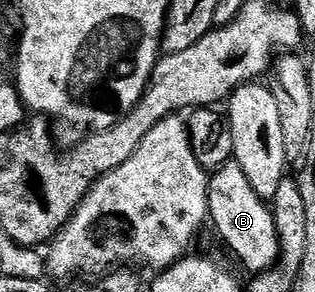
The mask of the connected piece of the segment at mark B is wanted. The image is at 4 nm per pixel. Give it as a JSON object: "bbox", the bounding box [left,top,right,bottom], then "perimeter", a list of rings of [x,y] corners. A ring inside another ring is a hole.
{"bbox":[208,162,279,273],"perimeter":[[[229,162],[208,178],[209,223],[215,226],[223,243],[239,258],[239,263],[250,273],[260,273],[274,268],[279,260],[279,239],[272,208],[249,185],[245,169],[237,162]]]}

